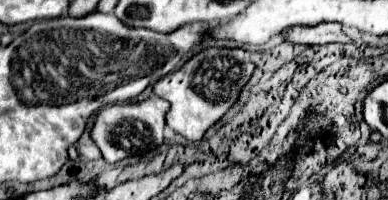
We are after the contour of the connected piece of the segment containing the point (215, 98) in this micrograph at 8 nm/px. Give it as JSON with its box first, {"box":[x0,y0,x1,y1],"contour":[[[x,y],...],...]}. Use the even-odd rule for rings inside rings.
{"box":[153,48,255,142],"contour":[[[205,48],[195,52],[181,68],[153,82],[153,92],[171,104],[165,116],[167,126],[189,142],[199,142],[205,130],[233,106],[253,70],[255,66],[243,48]]]}

